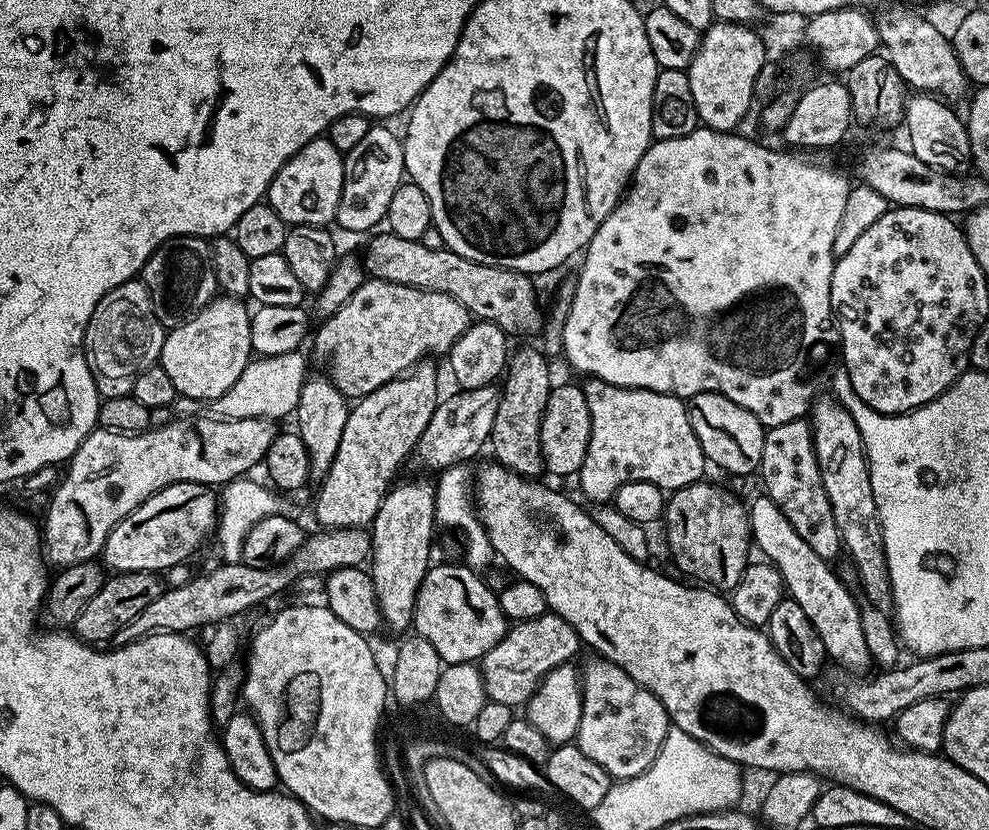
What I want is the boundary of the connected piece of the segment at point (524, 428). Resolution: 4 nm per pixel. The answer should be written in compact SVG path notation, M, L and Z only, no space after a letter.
M539 347L520 348L511 353L507 363L507 369L502 376L501 401L498 404L498 412L495 415L494 426L490 439L490 450L494 455L495 463L503 468L509 468L519 476L529 478L539 477L539 472L545 471L544 459L542 458L542 418L546 410L546 402L550 398L554 387L552 372L548 369L549 357L545 356Z

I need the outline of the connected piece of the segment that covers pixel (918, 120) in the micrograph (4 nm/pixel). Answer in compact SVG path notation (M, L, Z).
M912 94L904 102L903 127L908 127L907 147L922 162L934 166L940 172L964 174L973 167L972 143L968 137L968 125L955 112L951 103L931 94Z

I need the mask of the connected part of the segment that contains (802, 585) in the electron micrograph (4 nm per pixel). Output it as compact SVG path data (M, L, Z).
M757 495L751 501L748 522L752 525L755 547L764 551L763 559L767 563L776 565L784 579L787 595L798 602L798 606L802 606L806 618L810 618L814 630L818 630L818 638L822 638L827 659L837 660L842 667L849 668L849 673L867 673L874 663L862 632L862 608L860 604L856 605L851 590L836 577L833 565L814 554L814 549L800 537L798 530L790 526L785 509L775 504L768 495Z

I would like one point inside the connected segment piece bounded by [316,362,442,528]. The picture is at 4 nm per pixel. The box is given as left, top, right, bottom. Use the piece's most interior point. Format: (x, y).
(382, 428)

